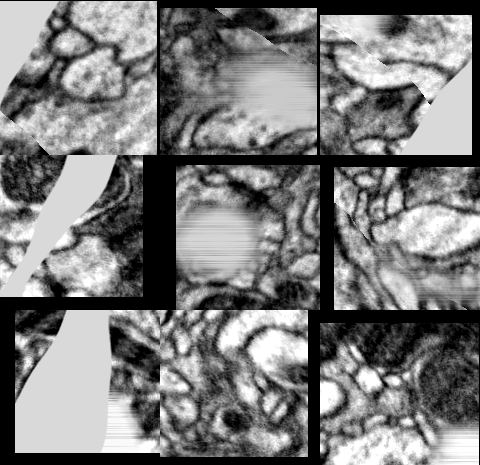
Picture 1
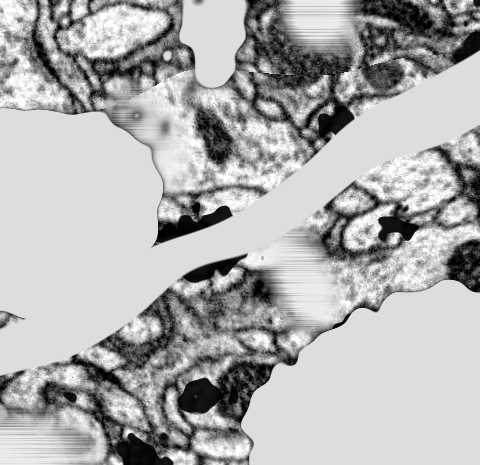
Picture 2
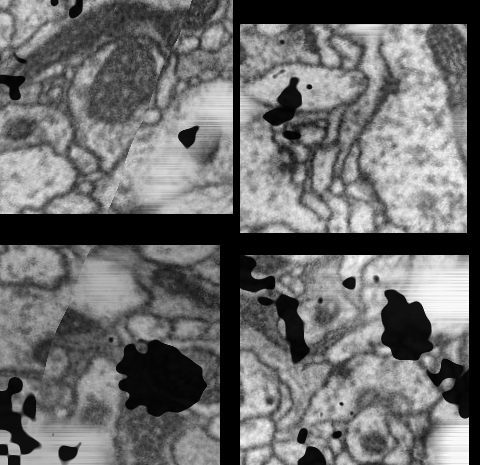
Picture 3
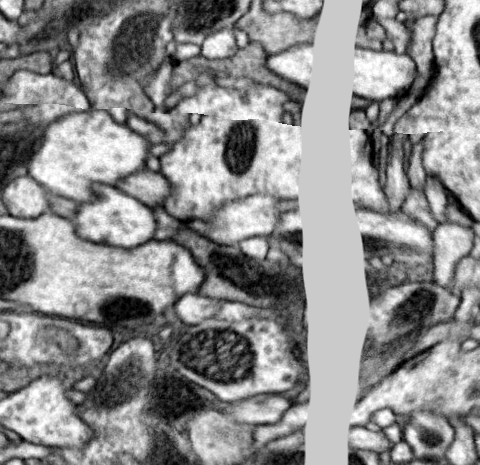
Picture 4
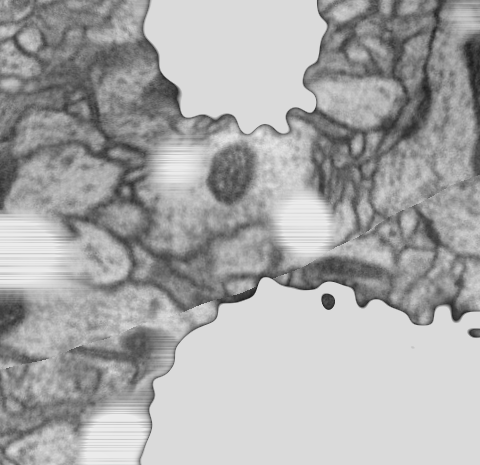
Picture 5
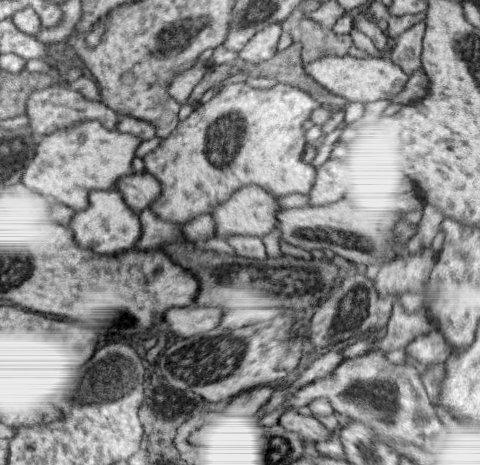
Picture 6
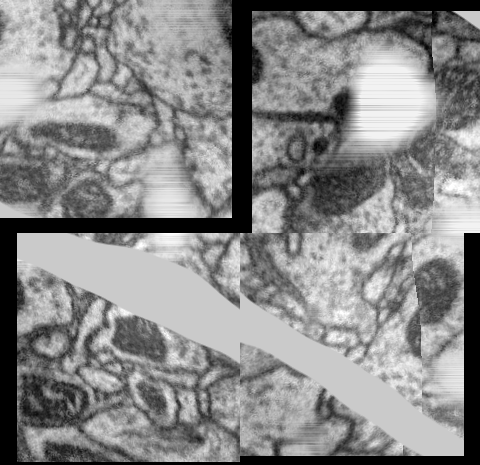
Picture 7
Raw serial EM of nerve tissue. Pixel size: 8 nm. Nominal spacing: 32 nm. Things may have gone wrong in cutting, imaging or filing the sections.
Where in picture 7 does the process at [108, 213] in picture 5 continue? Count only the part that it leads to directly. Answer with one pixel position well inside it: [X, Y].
[332, 435]

